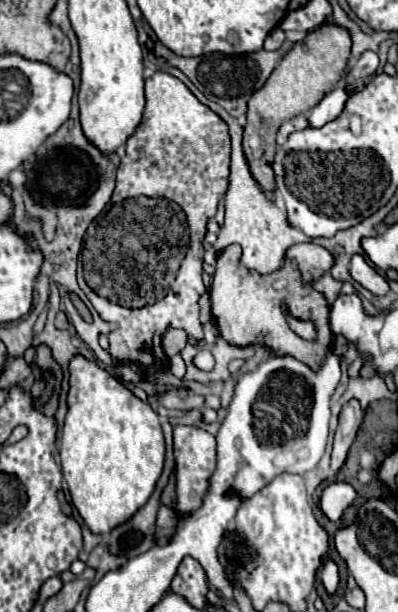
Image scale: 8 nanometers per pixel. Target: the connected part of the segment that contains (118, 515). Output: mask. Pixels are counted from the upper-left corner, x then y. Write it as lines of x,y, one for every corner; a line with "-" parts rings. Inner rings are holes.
82,355
70,361
68,413
60,439
62,473
72,503
92,533
110,533
150,499
164,467
158,415
116,377

